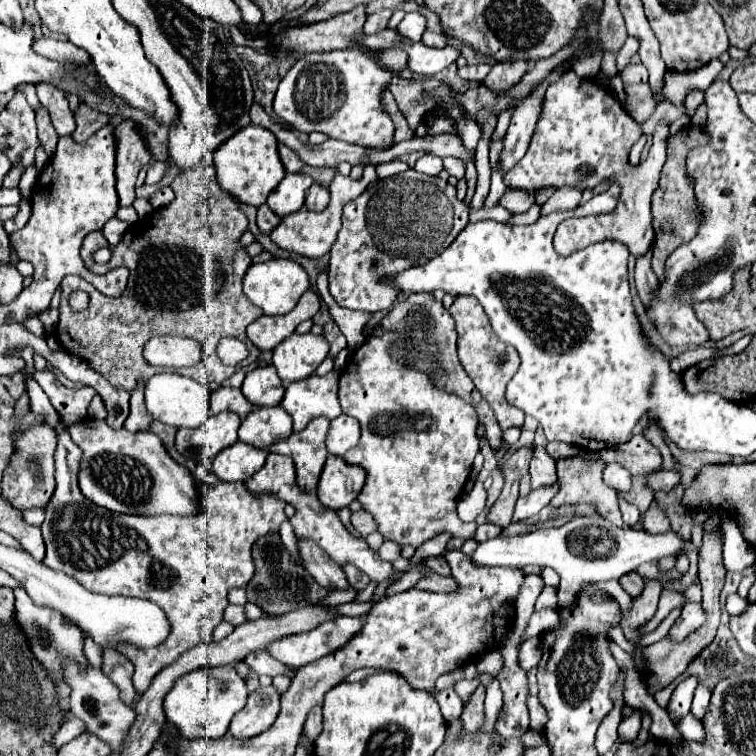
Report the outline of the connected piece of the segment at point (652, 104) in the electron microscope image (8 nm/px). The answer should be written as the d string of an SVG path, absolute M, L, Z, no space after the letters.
M628 85L626 89L626 105L628 105L628 113L638 121L644 123L652 117L654 109L656 109L656 101L650 93L648 85Z

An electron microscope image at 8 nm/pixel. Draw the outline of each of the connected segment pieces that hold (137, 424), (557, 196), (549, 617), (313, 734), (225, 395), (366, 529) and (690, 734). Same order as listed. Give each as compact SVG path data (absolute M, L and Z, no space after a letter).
M140 383L136 387L136 393L132 393L132 397L130 397L130 415L124 423L124 427L128 431L136 433L136 431L148 431L150 423L152 423L152 417L144 405L144 383Z
M558 189L554 191L554 195L542 205L542 215L554 213L554 211L572 211L580 205L580 197L582 193L578 189Z
M542 609L534 613L528 621L528 637L534 637L546 629L558 629L560 625L562 625L562 617L558 615L556 609Z
M314 707L304 723L304 735L310 741L314 741L320 735L320 731L322 731L322 707Z
M220 387L210 393L210 411L214 415L220 411L234 411L244 419L252 409L254 409L254 405L250 401L246 401L246 397L242 395L240 389Z
M364 509L352 513L352 525L354 525L354 529L356 529L362 537L368 537L370 533L376 531L376 521L374 521L374 517L372 517L368 511L364 511Z
M688 713L688 715L680 721L678 731L680 731L680 733L684 735L684 739L688 739L688 741L696 741L696 743L702 743L702 741L704 741L704 727L702 727L700 721L696 721L696 719L692 717L692 713Z

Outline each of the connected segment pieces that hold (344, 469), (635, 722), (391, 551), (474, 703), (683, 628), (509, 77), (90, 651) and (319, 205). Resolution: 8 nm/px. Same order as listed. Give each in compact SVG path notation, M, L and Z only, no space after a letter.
M330 455L320 475L318 499L328 509L344 509L358 499L366 483L366 473L358 465L350 465L344 457Z
M632 713L630 717L626 717L626 719L620 723L620 727L618 727L618 737L620 737L622 743L630 743L630 741L636 739L638 731L640 731L640 715L638 715L638 713Z
M384 541L384 545L378 549L378 553L380 553L380 557L382 557L384 561L390 561L390 563L394 563L396 559L402 557L402 553L400 553L400 545L390 543L390 541Z
M482 685L472 693L472 697L468 699L468 703L464 705L464 713L462 713L462 731L474 733L482 723L484 723L484 701L486 695L486 688Z
M686 603L682 607L682 615L676 619L676 623L670 629L670 637L672 639L684 639L686 635L690 635L692 631L696 631L698 627L702 627L706 623L706 611L700 603Z
M504 61L504 63L496 63L492 67L492 71L488 73L488 77L484 79L484 85L488 85L490 89L508 89L508 85L516 85L516 81L520 81L520 77L526 73L528 63L526 61Z
M84 637L84 649L86 649L84 653L86 653L90 665L94 669L102 669L102 649L96 647L96 645L92 645L92 639L90 637Z
M312 183L312 187L308 189L308 195L306 195L306 207L310 211L324 211L328 201L330 201L330 191L318 183Z

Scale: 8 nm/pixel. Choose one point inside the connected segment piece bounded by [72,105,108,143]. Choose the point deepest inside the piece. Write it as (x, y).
(88, 122)

